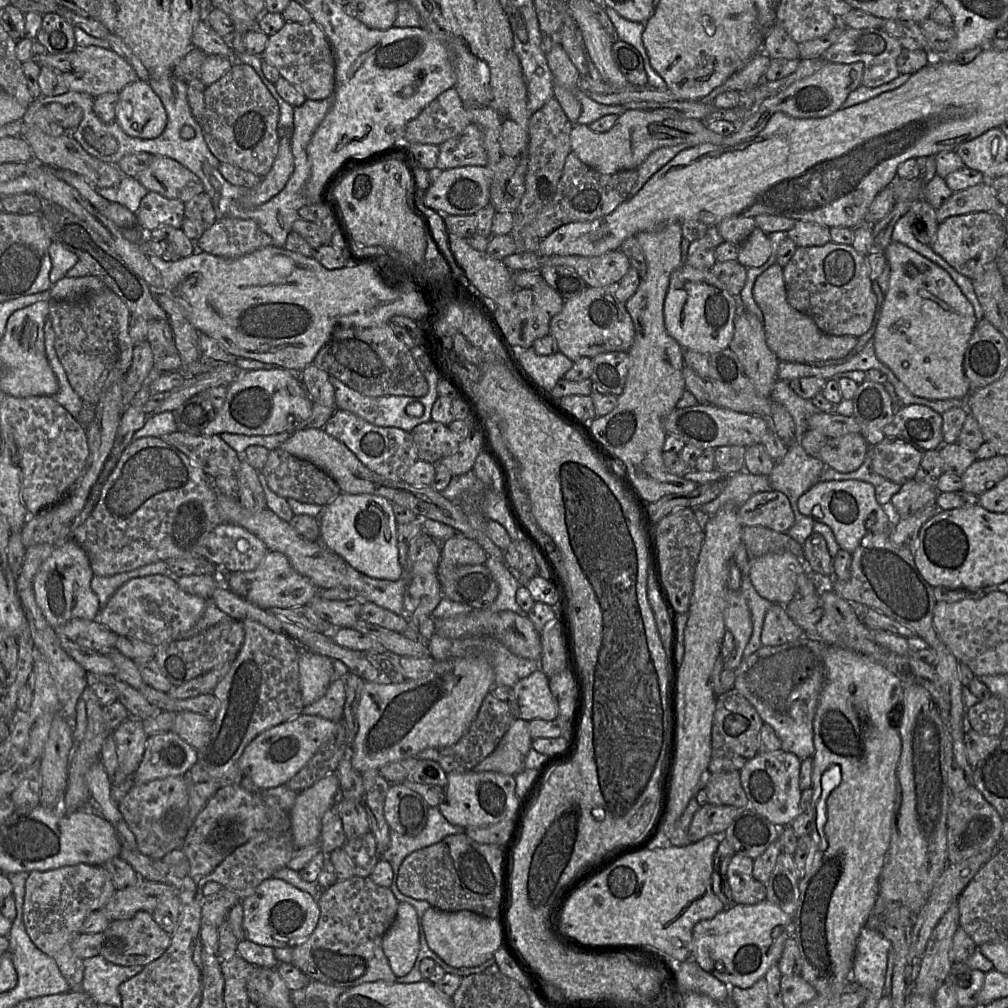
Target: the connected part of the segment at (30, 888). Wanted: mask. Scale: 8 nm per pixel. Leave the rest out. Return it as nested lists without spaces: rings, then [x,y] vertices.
[[[81,863],[54,870],[28,873],[22,910],[26,932],[38,949],[56,961],[61,974],[70,986],[70,991],[81,990],[84,975],[83,960],[73,953],[71,943],[80,934],[80,929],[85,919],[92,912],[101,910],[116,890],[112,876],[104,866]]]

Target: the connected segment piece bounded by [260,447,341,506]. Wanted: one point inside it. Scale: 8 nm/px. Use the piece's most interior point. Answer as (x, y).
(288, 476)

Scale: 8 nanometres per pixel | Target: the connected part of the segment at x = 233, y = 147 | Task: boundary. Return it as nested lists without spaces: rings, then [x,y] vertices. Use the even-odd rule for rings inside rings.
[[[234,63],[220,79],[205,87],[204,114],[200,125],[209,150],[220,163],[229,163],[264,177],[272,167],[278,153],[280,140],[277,132],[278,121],[279,106],[277,101],[257,72],[247,64]]]

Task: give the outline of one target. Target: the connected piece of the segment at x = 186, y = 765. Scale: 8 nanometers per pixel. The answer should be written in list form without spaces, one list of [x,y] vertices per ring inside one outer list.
[[[172,731],[150,735],[143,758],[132,776],[134,785],[183,776],[198,761],[198,751]]]

